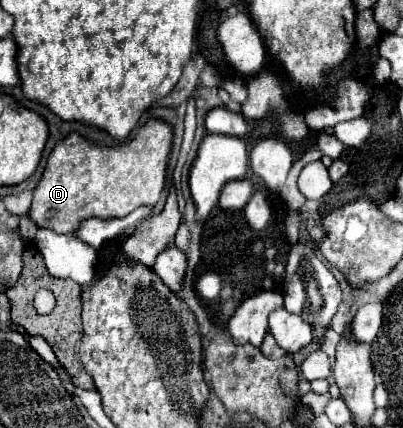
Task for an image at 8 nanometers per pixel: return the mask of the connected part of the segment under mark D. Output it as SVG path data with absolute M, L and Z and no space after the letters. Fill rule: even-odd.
M148 120L128 144L118 144L116 148L94 146L80 134L72 132L54 146L44 174L34 188L28 216L38 228L72 234L86 218L122 218L140 206L154 206L164 190L172 138L172 128L162 120Z

